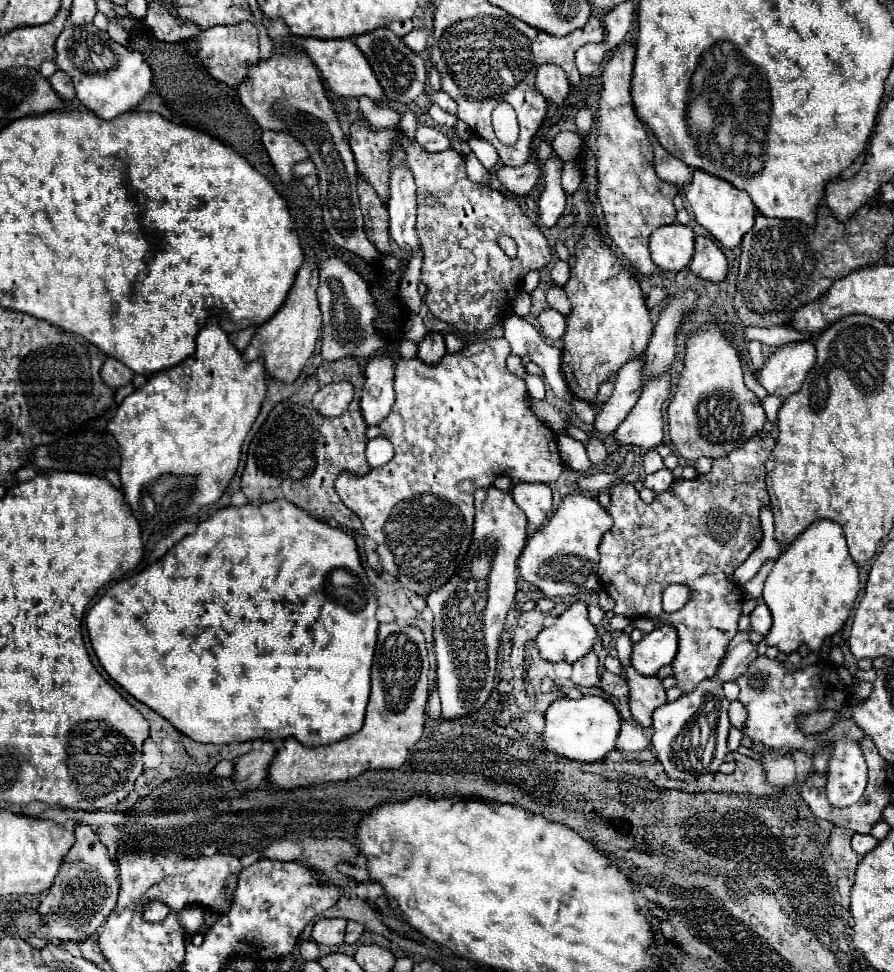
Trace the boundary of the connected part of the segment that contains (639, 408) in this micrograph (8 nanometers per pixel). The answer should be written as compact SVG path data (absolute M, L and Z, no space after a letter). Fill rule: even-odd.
M670 369L662 377L648 379L644 385L638 403L614 431L614 441L620 447L638 445L654 449L662 443L662 405L670 397Z

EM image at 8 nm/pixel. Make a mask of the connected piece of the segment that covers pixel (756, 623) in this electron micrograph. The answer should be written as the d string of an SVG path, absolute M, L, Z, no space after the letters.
M758 603L756 609L750 613L750 627L752 627L752 631L768 635L770 627L772 627L772 615L764 603Z

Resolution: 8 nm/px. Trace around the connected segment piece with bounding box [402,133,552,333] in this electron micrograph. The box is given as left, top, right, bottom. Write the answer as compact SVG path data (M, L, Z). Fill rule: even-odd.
M402 133L402 151L406 151L406 165L410 165L416 184L418 217L416 230L420 243L424 247L424 253L426 253L426 259L422 263L422 283L428 285L428 293L424 299L426 299L430 313L436 319L448 325L454 325L462 333L484 333L488 329L494 329L498 323L504 321L508 307L520 293L518 283L522 281L522 277L528 271L542 269L550 263L552 249L546 237L522 213L514 197L508 197L502 191L492 189L488 185L472 183L466 177L464 157L460 157L458 151L448 149L442 153L428 153L416 141L410 141L404 133ZM498 233L508 233L516 241L518 253L514 259L510 259L498 247L496 243Z

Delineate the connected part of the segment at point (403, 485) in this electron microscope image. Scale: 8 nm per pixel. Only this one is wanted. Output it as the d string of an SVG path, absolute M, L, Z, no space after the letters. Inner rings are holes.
M502 337L474 341L456 355L448 353L438 365L426 365L420 359L400 359L394 379L396 403L380 425L384 437L396 449L394 459L362 477L342 471L334 481L342 503L360 517L368 537L378 543L384 571L396 573L400 583L418 595L426 597L438 589L462 563L472 541L476 489L490 487L498 475L516 481L552 483L564 469L556 433L530 411L524 381L506 369L508 355L510 345Z

